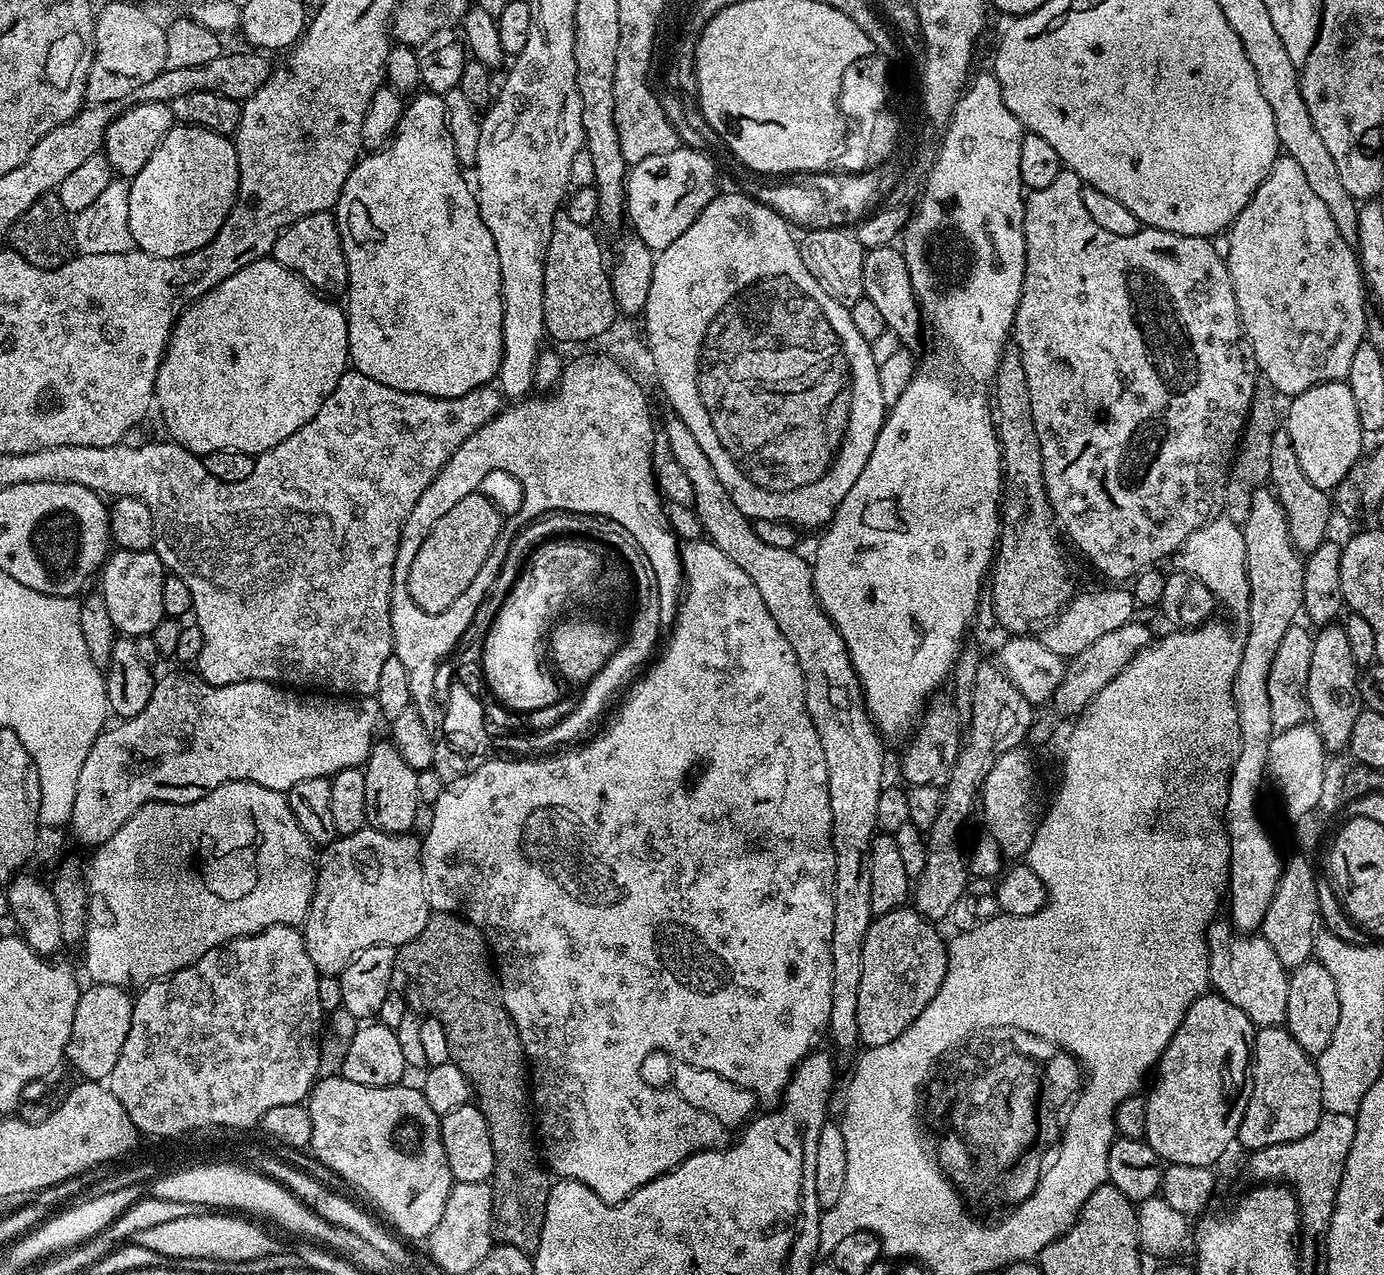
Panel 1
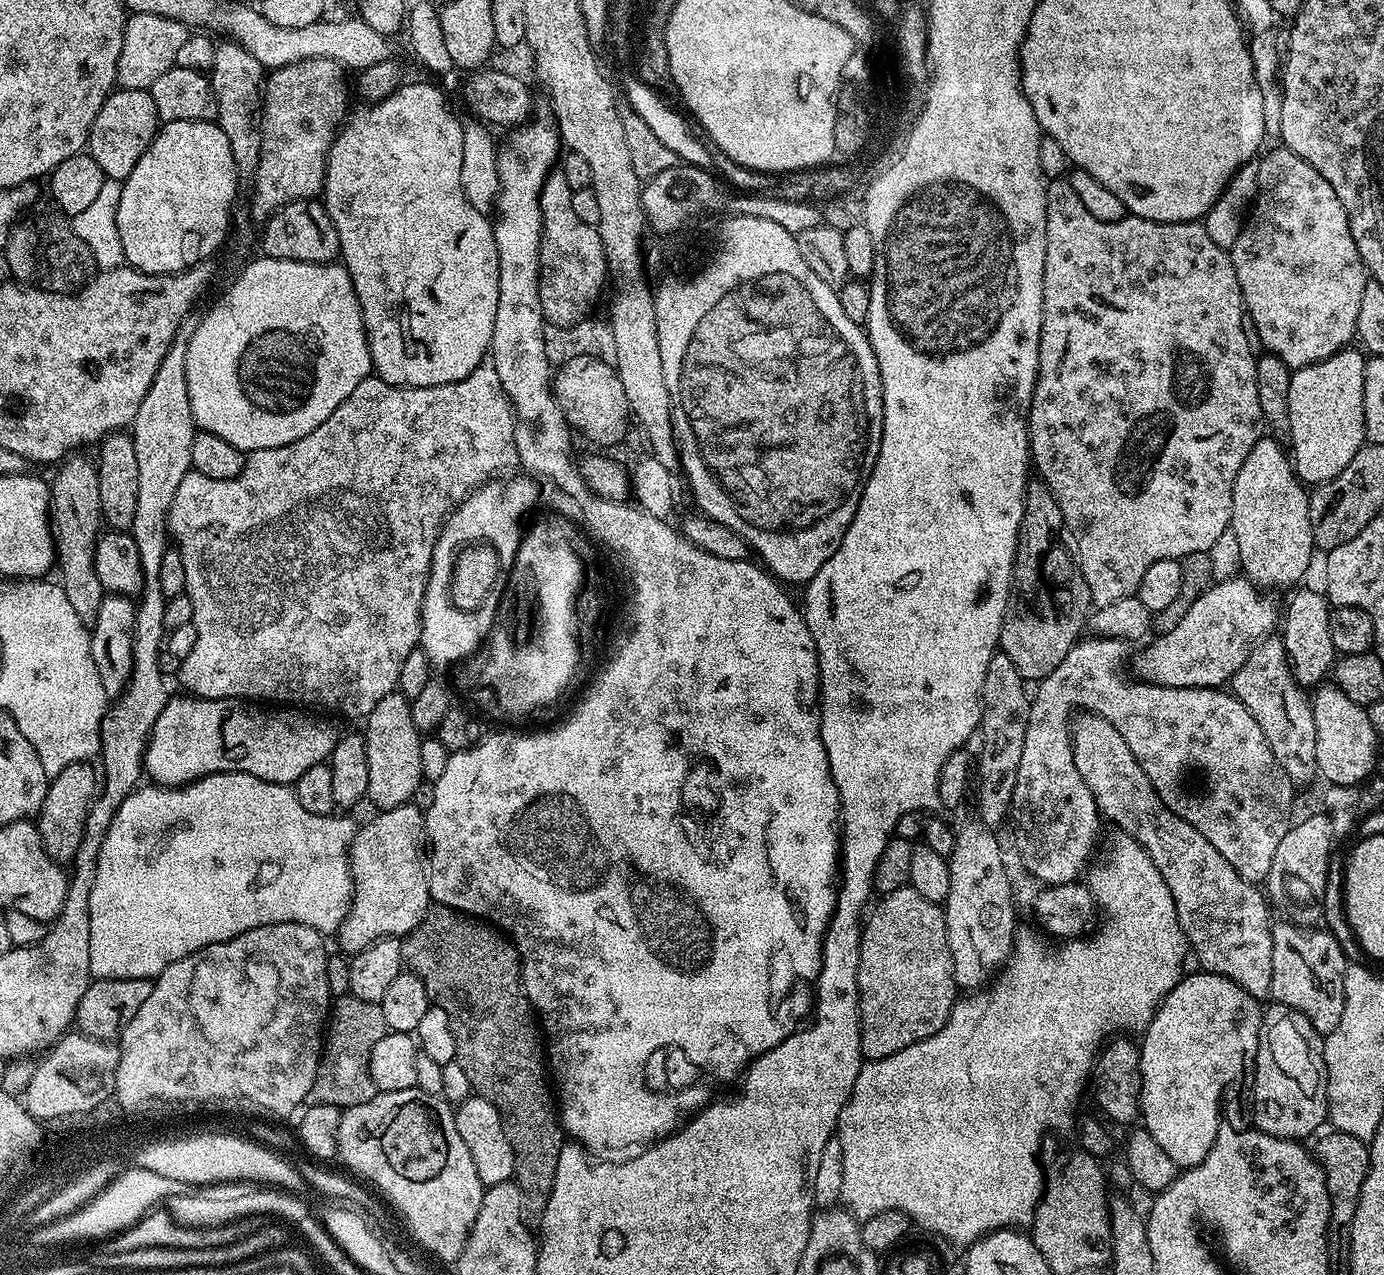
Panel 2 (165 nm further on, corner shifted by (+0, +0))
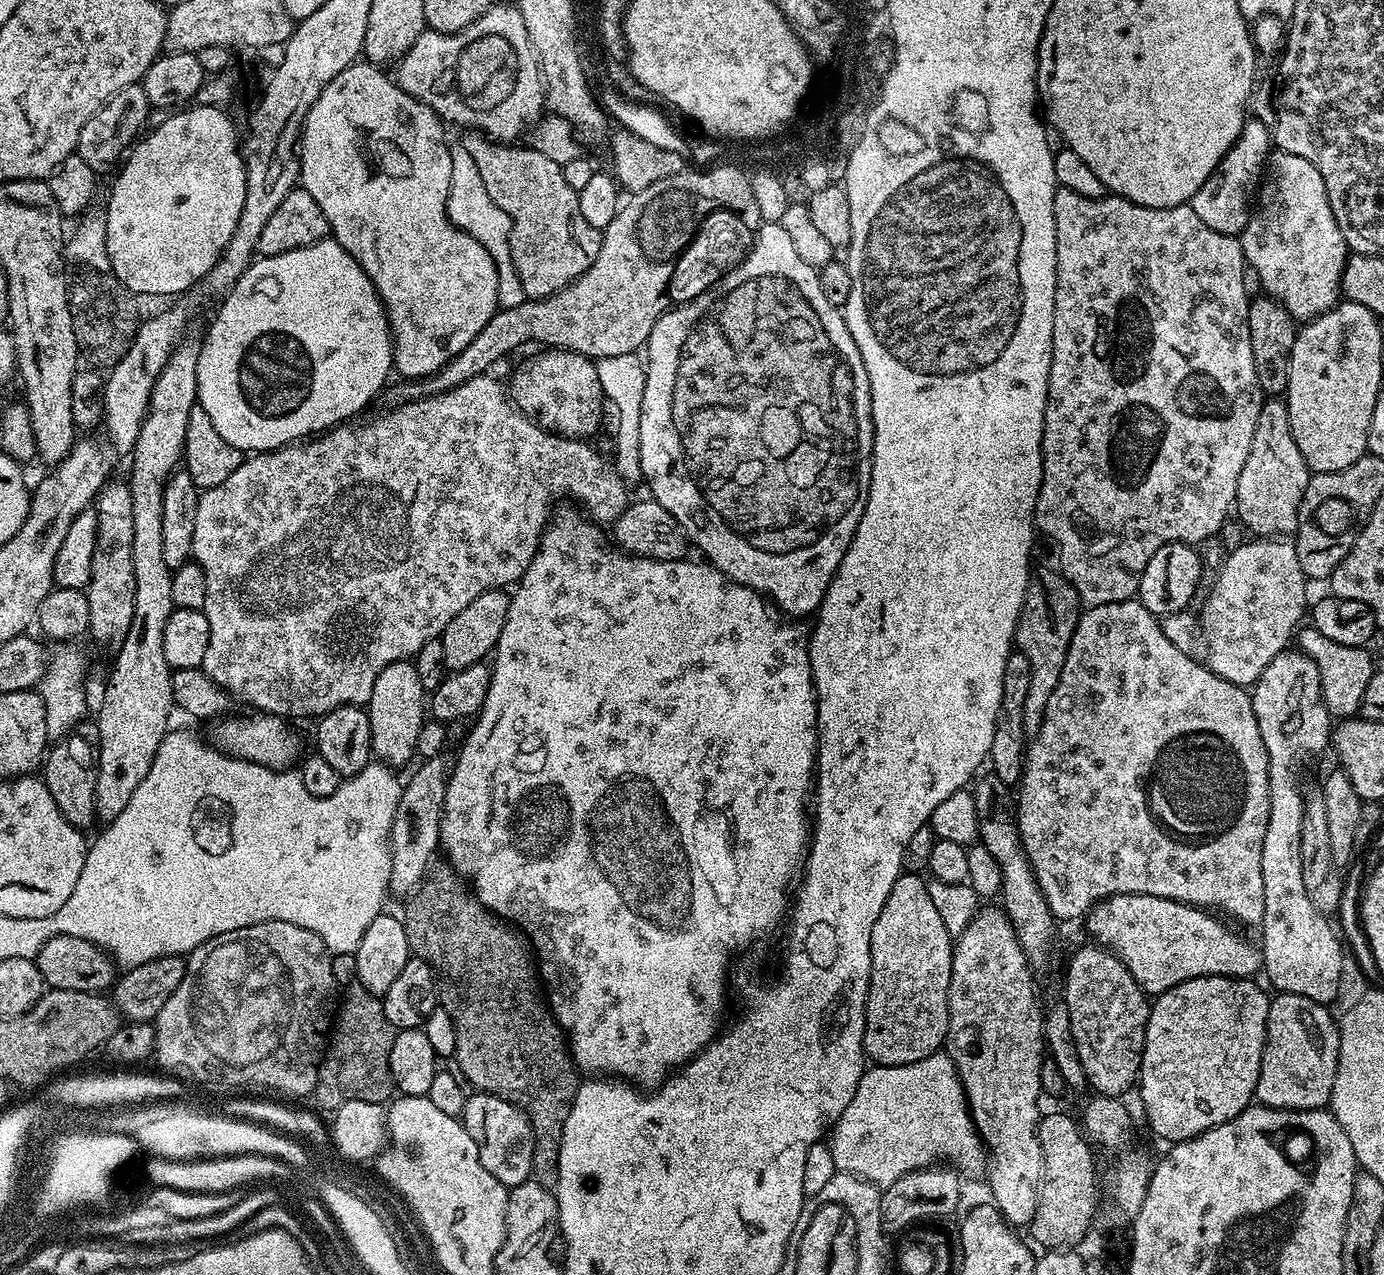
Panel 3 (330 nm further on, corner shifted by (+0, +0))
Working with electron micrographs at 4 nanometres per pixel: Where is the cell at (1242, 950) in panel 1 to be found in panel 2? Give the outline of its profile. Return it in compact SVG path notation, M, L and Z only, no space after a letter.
M1084 712L1075 717L1070 728L1072 749L1074 750L1074 766L1078 774L1082 774L1082 782L1092 791L1095 806L1105 821L1114 822L1125 835L1132 836L1146 850L1150 862L1158 866L1158 874L1166 882L1170 894L1174 898L1174 906L1178 914L1180 929L1188 947L1200 959L1199 967L1206 972L1230 978L1230 982L1238 982L1244 990L1257 998L1268 998L1272 995L1272 975L1274 974L1274 958L1272 957L1272 924L1268 920L1269 901L1265 893L1257 885L1246 882L1222 854L1196 827L1185 819L1178 818L1160 798L1157 790L1142 770L1130 746L1122 738L1112 723L1093 712Z

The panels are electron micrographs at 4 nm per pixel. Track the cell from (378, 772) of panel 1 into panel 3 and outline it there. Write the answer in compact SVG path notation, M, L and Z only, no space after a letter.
M411 659L394 662L378 674L378 682L374 682L366 711L373 757L393 770L400 770L403 764L414 760L418 730L422 730L426 719L426 693L422 682L418 682L418 670Z

